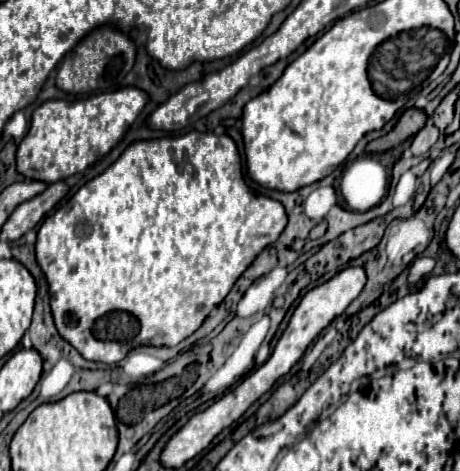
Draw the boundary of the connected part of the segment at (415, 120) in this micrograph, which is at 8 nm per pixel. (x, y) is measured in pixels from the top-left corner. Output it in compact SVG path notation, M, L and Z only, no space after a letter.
M408 108L402 112L402 116L398 118L396 126L382 138L378 140L372 140L368 146L366 146L366 154L376 154L376 152L386 152L394 146L398 146L400 142L408 140L410 136L414 136L416 132L420 132L426 124L428 116L424 114L424 110L418 110L418 108Z

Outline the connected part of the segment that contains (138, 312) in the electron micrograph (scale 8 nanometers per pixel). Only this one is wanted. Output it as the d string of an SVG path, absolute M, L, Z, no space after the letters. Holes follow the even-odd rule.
M192 130L182 136L172 136L172 138L164 136L156 140L132 142L108 170L104 170L100 176L86 182L68 202L64 202L54 214L44 218L44 222L38 228L38 236L36 236L36 262L48 280L50 308L52 308L58 334L66 342L70 342L80 352L82 358L114 364L114 362L120 362L130 350L138 346L168 346L170 348L170 346L180 344L190 334L194 334L202 326L210 310L226 298L234 282L252 264L252 260L266 246L276 242L284 226L286 226L284 206L280 206L280 202L276 200L258 196L244 182L240 154L238 154L234 140L230 136L216 136L216 134ZM108 312L128 312L132 316L110 316Z

